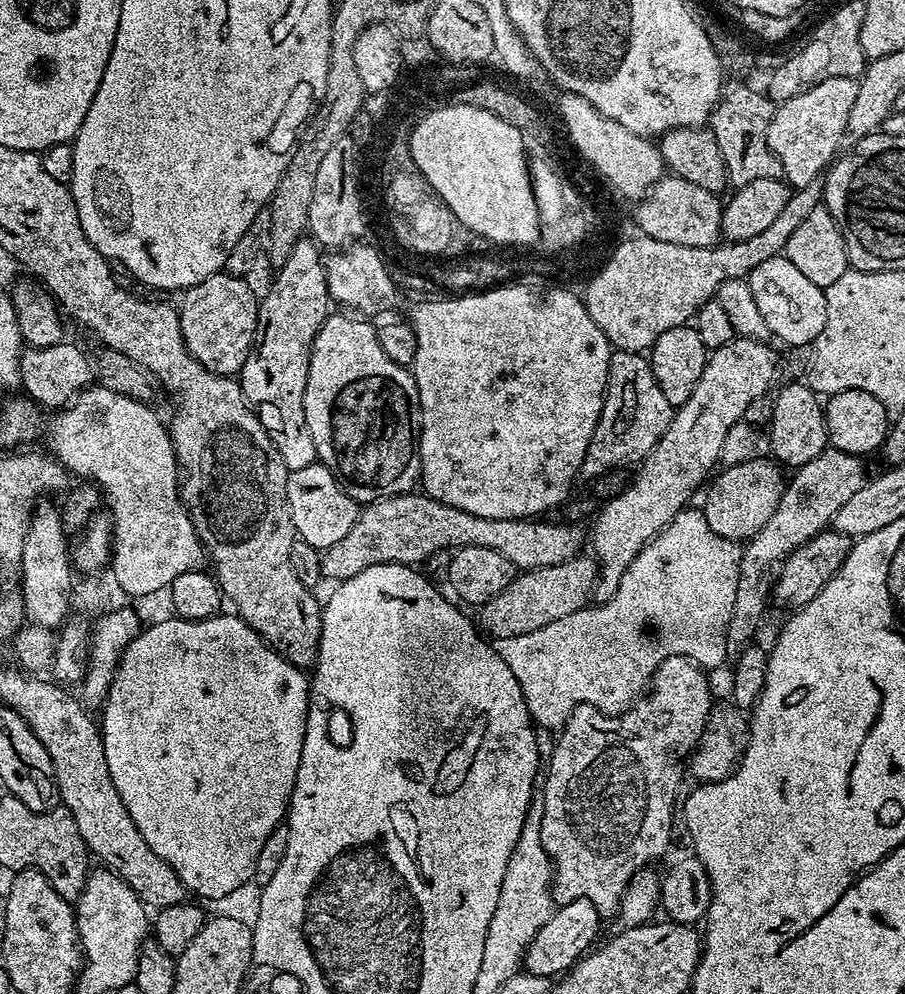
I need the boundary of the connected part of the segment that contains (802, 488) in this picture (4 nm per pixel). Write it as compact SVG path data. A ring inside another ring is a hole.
M831 446L825 448L818 458L810 458L801 468L795 469L787 481L784 493L780 499L780 505L776 511L775 519L780 521L781 529L801 532L810 538L817 532L825 531L833 523L833 517L840 507L850 498L854 497L858 491L862 490L865 484L870 480L870 473L864 469L865 461L854 454L846 454L842 450Z

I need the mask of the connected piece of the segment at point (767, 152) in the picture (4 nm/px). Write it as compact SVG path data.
M732 82L723 89L721 98L710 117L710 127L718 142L718 150L722 150L722 158L726 162L728 179L733 185L749 184L758 178L783 177L782 162L770 148L768 127L777 105L763 91L760 92L748 82Z

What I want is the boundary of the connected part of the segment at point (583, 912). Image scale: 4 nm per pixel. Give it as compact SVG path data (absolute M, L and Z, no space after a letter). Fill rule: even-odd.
M578 898L569 904L561 903L553 911L549 921L534 934L533 940L525 949L523 971L529 976L549 978L567 973L572 965L597 943L596 935L600 932L600 924L602 924L602 917L598 914L598 910L594 910L594 902L586 898Z

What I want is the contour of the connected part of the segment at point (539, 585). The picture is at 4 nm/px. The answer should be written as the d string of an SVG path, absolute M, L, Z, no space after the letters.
M577 555L554 566L521 571L512 579L510 586L506 586L506 590L494 594L494 598L479 605L479 627L489 637L505 640L518 634L542 630L542 626L554 622L554 618L566 618L566 614L579 613L589 603L588 595L593 595L598 580L597 561L591 555L584 555Z

